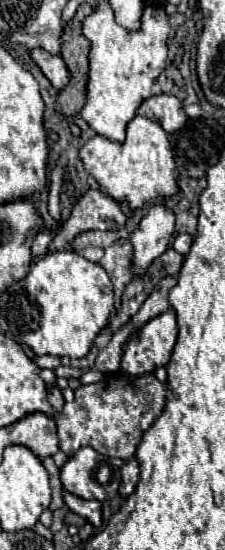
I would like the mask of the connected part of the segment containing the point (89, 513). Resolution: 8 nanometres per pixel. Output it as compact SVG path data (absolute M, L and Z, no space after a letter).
M63 491L63 499L65 499L67 507L69 507L73 513L77 513L77 515L85 517L91 525L101 527L103 519L101 519L101 503L99 503L99 501L93 501L93 499L91 499L91 501L87 501L87 499L75 497L75 495L67 493L67 491Z

